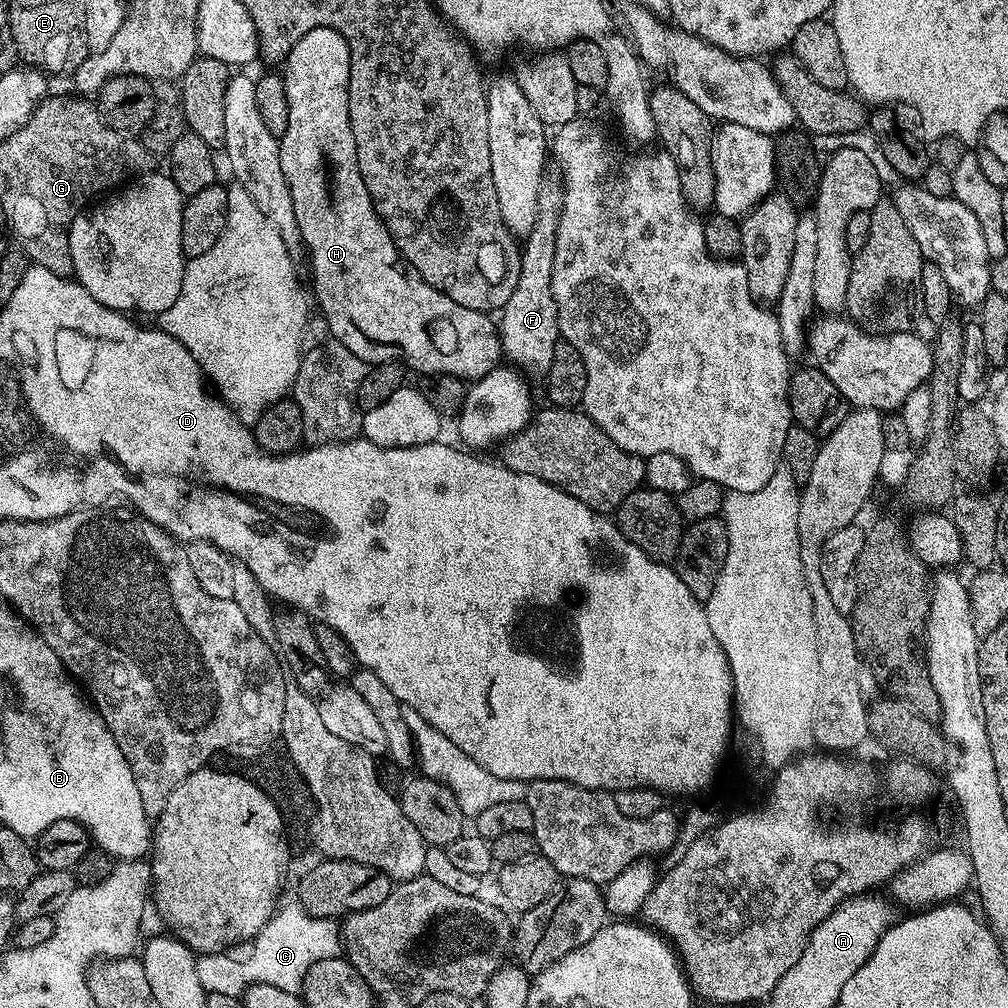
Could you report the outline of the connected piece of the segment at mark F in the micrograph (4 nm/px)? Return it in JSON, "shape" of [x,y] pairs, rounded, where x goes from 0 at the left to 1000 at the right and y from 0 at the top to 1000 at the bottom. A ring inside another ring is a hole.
{"shape":[[[552,169],[541,170],[538,177],[538,188],[534,188],[534,216],[530,228],[518,240],[516,252],[516,271],[514,284],[506,292],[506,300],[494,313],[496,343],[501,354],[504,353],[511,364],[521,370],[546,367],[546,358],[550,356],[550,343],[558,336],[554,319],[554,304],[548,291],[548,273],[550,272],[550,248],[552,247],[552,229],[554,216],[558,208],[560,180]]]}

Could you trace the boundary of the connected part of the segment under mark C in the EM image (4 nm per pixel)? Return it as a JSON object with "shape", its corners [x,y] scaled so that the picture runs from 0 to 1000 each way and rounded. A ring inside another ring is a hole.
{"shape":[[[297,895],[283,896],[272,906],[262,919],[256,933],[252,952],[240,964],[222,964],[222,950],[206,950],[198,956],[196,972],[205,985],[225,986],[228,989],[241,987],[246,977],[242,972],[258,970],[264,977],[276,979],[285,984],[297,985],[301,981],[304,963],[312,954],[322,953],[338,945],[339,929],[333,913],[313,912]]]}

